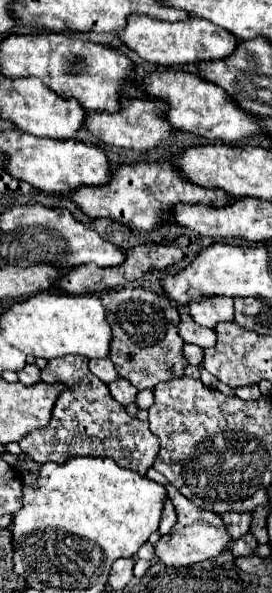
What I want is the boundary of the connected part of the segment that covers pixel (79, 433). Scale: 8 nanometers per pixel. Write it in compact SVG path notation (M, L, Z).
M72 355L48 361L48 365L42 369L42 381L62 383L66 389L56 399L50 423L44 429L36 429L18 441L22 453L40 465L48 461L64 465L70 457L78 455L110 457L120 467L146 475L156 459L156 453L160 451L158 439L150 431L148 421L130 417L126 409L116 399L112 399L106 383L90 373L86 357Z

